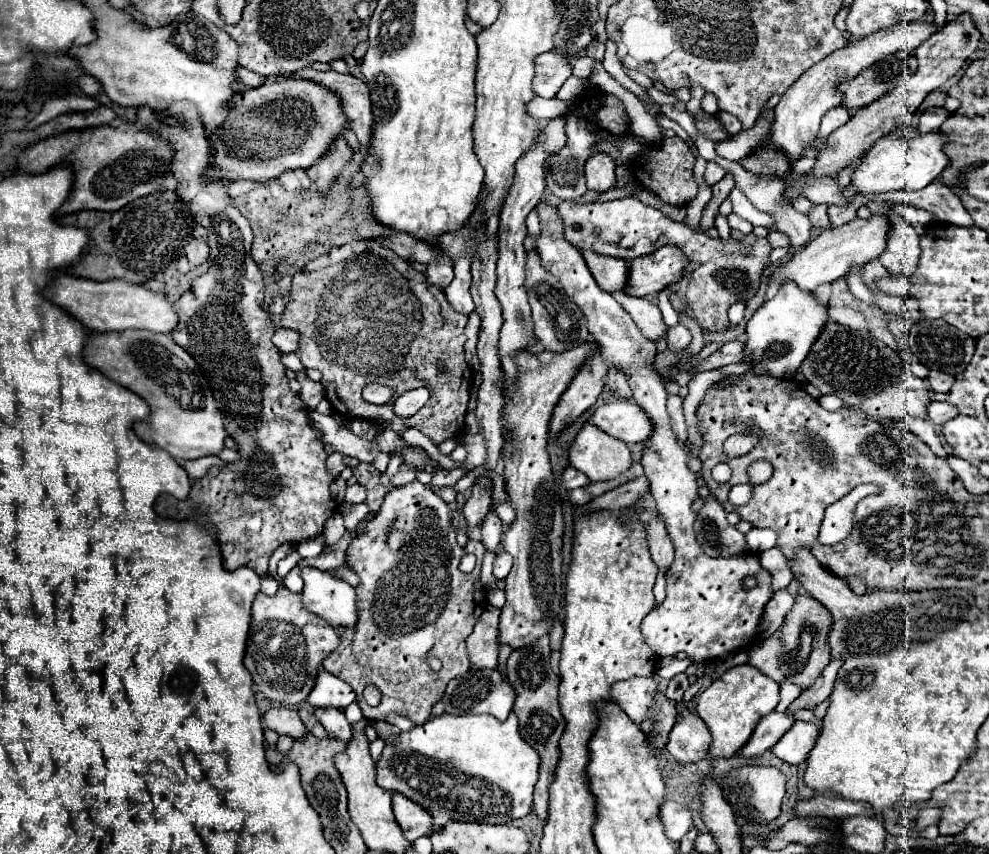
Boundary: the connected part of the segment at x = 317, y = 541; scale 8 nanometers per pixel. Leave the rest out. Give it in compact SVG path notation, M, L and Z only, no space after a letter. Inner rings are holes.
M317 535L315 539L307 539L299 545L299 553L303 557L317 557L317 555L321 555L323 549L325 549L325 537L323 535Z

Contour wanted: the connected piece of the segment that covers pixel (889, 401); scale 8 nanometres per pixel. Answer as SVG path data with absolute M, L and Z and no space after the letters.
M827 323L823 335L819 335L819 339L815 341L815 347L803 361L801 373L811 385L819 387L823 395L837 395L839 399L843 399L847 407L859 409L869 419L875 419L881 423L889 423L903 417L927 419L927 405L933 401L933 391L929 387L929 381L909 373L903 365L903 359L897 355L897 351L893 351L891 347L875 339L869 331L853 331L839 323Z

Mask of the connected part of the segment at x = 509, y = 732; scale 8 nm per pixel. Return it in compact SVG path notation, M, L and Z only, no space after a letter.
M511 713L503 723L491 715L431 715L411 731L399 733L397 741L385 745L377 761L377 785L393 793L397 791L425 807L433 817L435 831L443 831L449 821L501 825L509 823L509 819L525 817L533 807L533 787L537 777L539 755L531 745L523 743L515 713Z

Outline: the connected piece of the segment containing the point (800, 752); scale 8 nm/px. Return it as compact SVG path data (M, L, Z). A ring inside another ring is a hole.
M795 721L793 727L777 741L773 747L773 753L793 765L805 763L809 757L809 751L813 749L817 741L817 727L815 723L805 723L805 721Z

